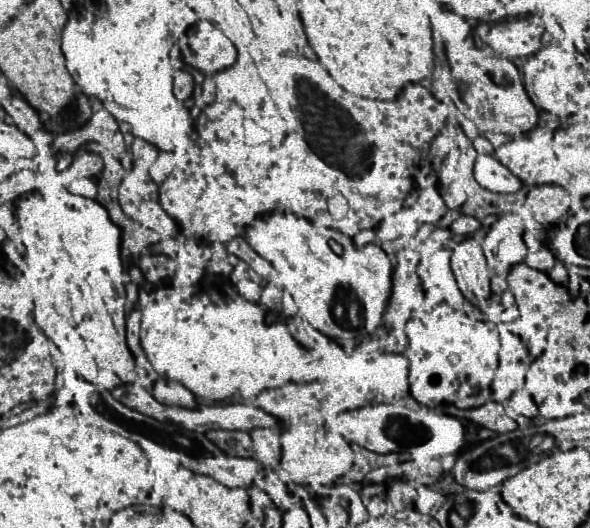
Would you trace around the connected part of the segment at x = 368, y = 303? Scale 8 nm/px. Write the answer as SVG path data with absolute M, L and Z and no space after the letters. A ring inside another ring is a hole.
M266 212L258 216L246 226L244 240L276 268L282 288L296 304L296 314L310 326L346 348L358 344L380 326L384 302L390 292L392 262L378 244L356 248L346 234L286 212ZM330 238L344 246L342 258L330 250Z

